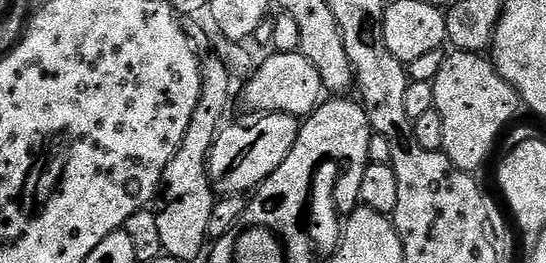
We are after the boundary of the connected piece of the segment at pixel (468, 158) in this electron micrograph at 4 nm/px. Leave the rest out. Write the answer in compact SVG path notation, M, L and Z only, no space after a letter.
M452 51L445 56L442 71L431 82L434 87L434 103L438 115L442 115L442 152L454 163L454 167L476 171L476 168L487 159L500 137L500 132L512 121L516 113L516 105L521 104L520 94L514 86L502 79L493 67L491 60L480 53Z

